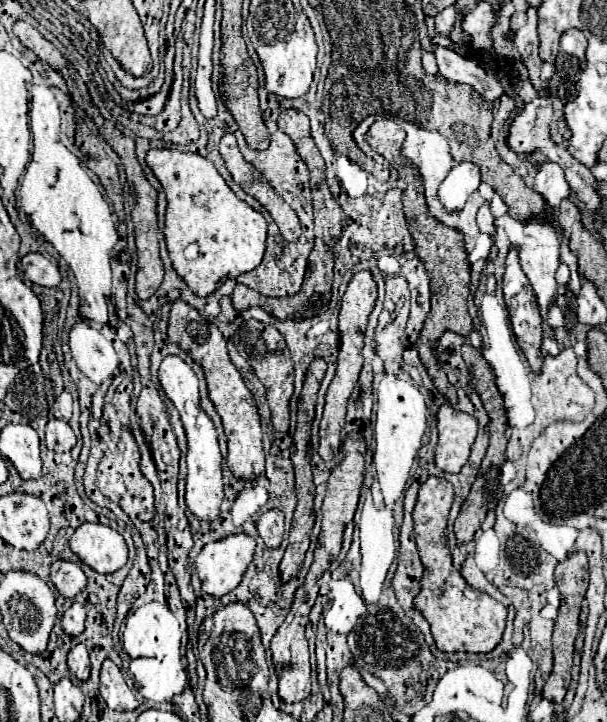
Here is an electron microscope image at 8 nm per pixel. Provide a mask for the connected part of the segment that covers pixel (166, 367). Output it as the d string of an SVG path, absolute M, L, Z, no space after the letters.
M166 356L158 370L158 380L166 392L166 396L172 400L176 410L180 412L186 438L188 438L188 454L186 454L186 508L200 520L212 522L220 514L220 504L224 498L224 482L222 476L222 464L224 459L218 448L216 440L216 428L208 414L198 404L198 378L194 370L180 358L180 356Z

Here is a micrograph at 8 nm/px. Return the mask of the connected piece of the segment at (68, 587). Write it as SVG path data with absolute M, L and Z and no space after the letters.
M64 560L54 562L50 580L66 600L74 598L76 594L80 594L86 588L86 576L84 576L82 568L74 562L64 562Z

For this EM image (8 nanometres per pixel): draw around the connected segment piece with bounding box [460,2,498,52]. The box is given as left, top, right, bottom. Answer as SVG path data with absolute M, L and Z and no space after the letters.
M480 2L472 12L464 14L462 18L462 28L472 36L472 48L476 52L482 52L492 46L490 38L490 28L496 24L496 18L488 2Z

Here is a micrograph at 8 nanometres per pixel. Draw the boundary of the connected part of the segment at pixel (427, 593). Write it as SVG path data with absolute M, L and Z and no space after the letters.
M430 476L418 490L412 518L424 574L420 578L420 592L414 596L414 610L428 620L434 642L442 652L492 652L502 640L506 608L492 596L468 586L462 574L452 566L446 544L446 520L452 500L454 488L446 478Z

